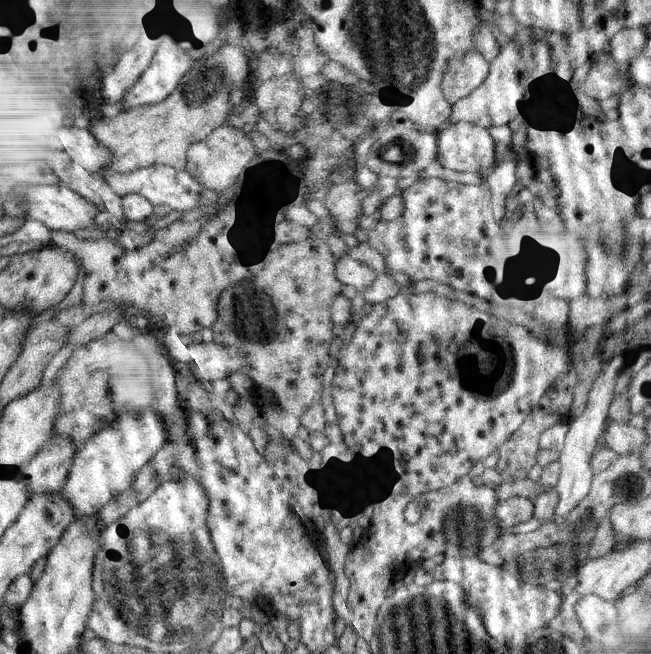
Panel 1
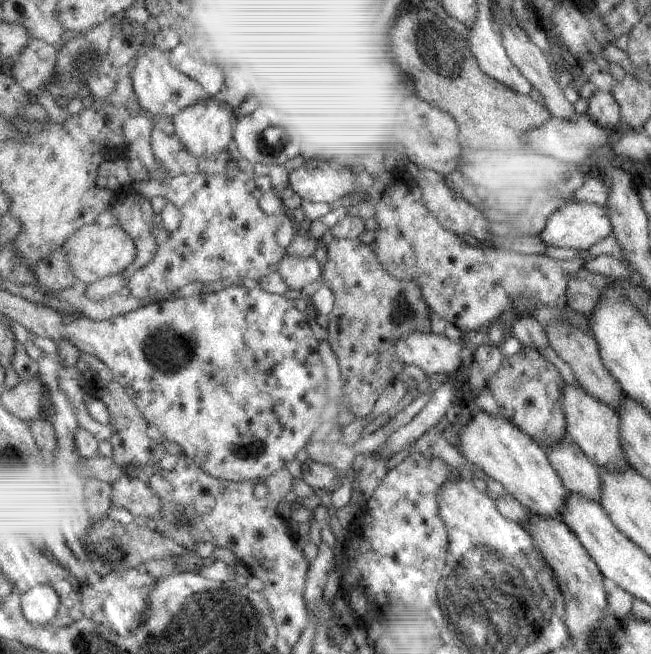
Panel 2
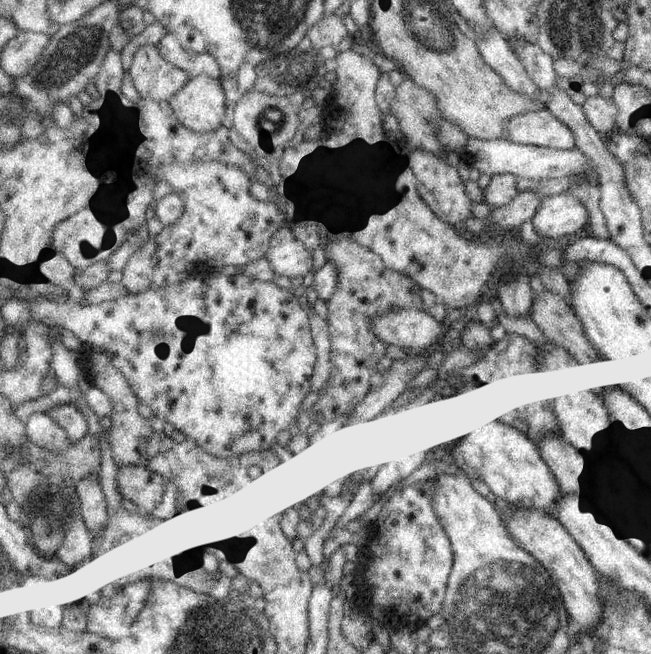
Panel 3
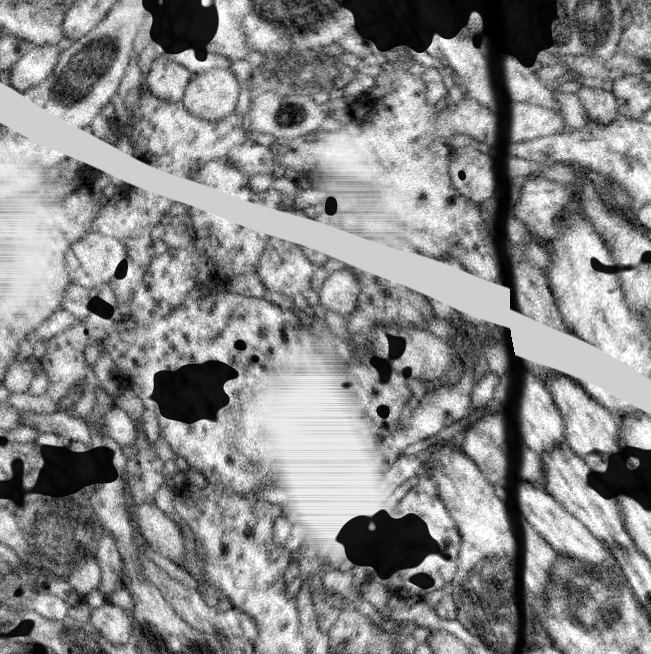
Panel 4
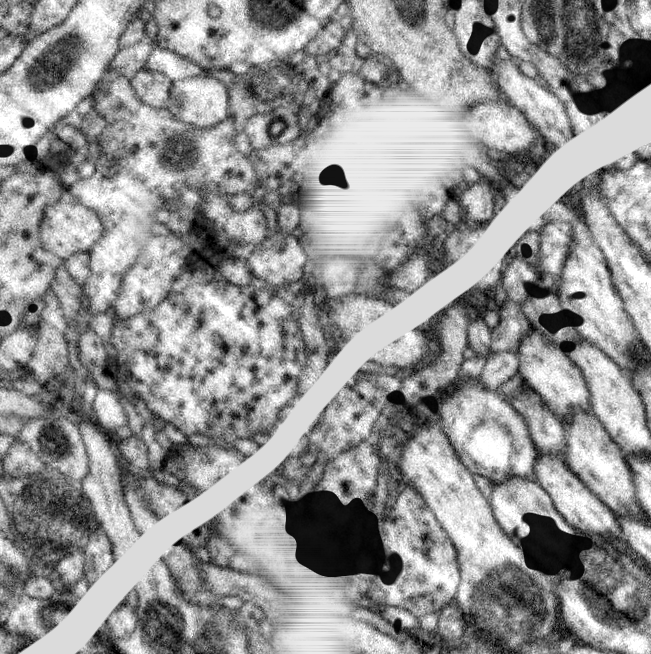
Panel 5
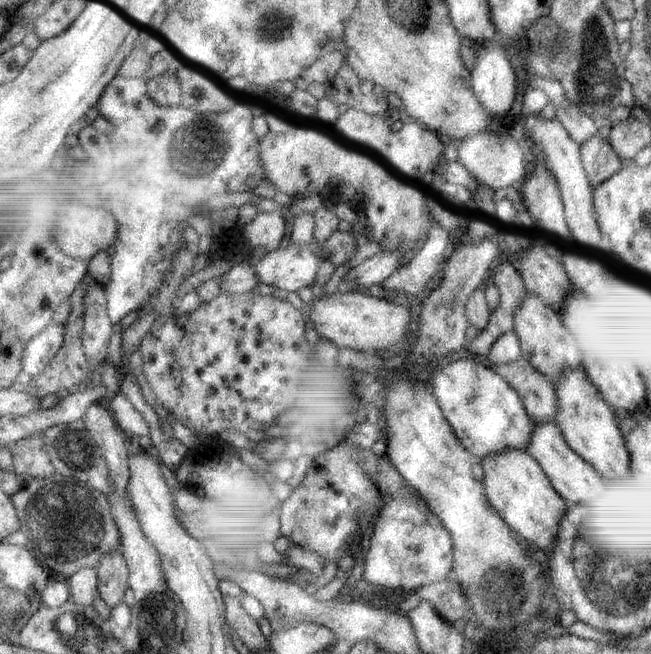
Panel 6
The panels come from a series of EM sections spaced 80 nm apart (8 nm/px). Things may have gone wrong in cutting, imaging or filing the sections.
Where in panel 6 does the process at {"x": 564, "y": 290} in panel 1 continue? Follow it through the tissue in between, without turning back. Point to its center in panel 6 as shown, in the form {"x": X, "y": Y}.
{"x": 84, "y": 233}

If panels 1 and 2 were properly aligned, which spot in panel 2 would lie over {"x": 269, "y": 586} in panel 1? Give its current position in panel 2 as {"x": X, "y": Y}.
{"x": 389, "y": 598}

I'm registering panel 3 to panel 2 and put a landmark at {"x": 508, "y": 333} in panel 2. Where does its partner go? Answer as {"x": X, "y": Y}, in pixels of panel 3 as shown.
{"x": 502, "y": 318}

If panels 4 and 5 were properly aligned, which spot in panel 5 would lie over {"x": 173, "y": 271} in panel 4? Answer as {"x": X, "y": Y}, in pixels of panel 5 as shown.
{"x": 163, "y": 252}

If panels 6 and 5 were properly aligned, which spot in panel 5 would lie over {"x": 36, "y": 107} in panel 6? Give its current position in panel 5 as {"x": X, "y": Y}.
{"x": 21, "y": 103}

